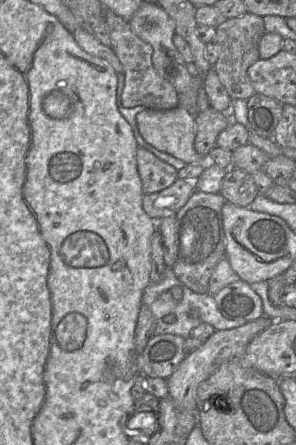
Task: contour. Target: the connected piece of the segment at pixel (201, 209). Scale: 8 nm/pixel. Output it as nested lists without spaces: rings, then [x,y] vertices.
[[[195,190],[186,204],[176,212],[175,276],[190,290],[207,294],[209,280],[217,263],[226,256],[226,237],[222,208],[226,200],[220,193]]]

